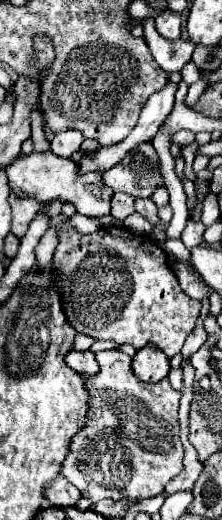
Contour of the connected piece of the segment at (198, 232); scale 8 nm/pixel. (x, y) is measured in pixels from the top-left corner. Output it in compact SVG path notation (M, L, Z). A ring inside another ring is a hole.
M188 221L186 229L184 229L184 233L182 233L182 243L184 243L188 249L200 245L200 243L202 243L202 233L204 233L204 229L206 229L206 227L204 227L202 223Z

